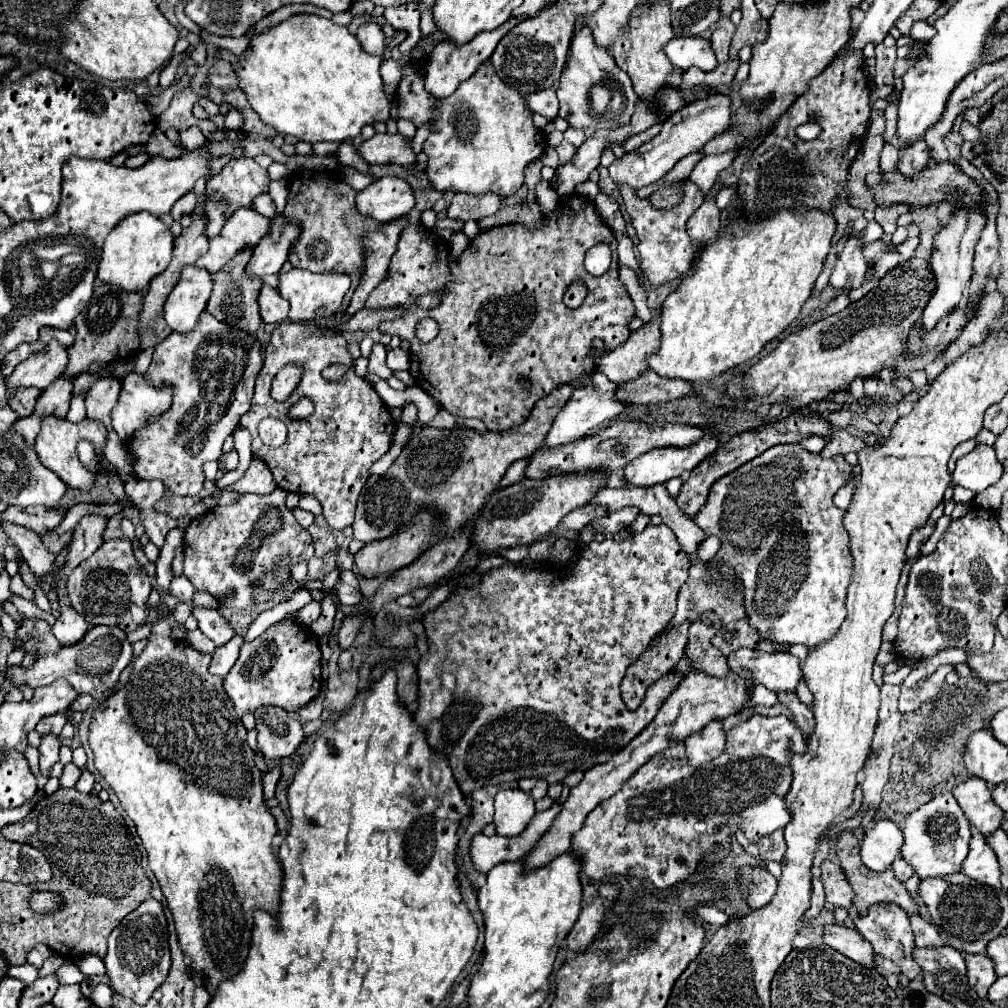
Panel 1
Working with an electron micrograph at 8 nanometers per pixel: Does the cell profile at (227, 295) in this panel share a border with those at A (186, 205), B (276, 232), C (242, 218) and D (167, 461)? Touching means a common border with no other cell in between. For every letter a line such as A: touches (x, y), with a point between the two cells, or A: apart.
A: apart
B: touches (246, 266)
C: touches (232, 258)
D: touches (229, 324)

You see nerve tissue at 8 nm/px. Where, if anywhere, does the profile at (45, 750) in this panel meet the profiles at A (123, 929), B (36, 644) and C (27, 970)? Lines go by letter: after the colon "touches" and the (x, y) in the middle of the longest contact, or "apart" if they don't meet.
A: apart
B: apart
C: apart

